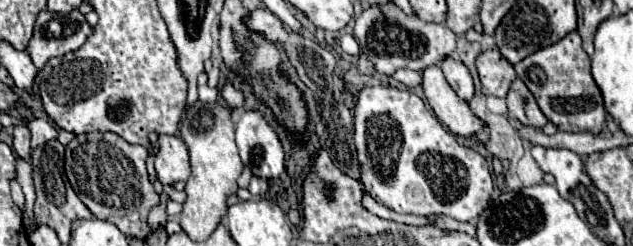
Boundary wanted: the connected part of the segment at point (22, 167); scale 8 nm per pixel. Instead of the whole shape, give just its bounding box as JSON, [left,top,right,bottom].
[17,157,35,221]

